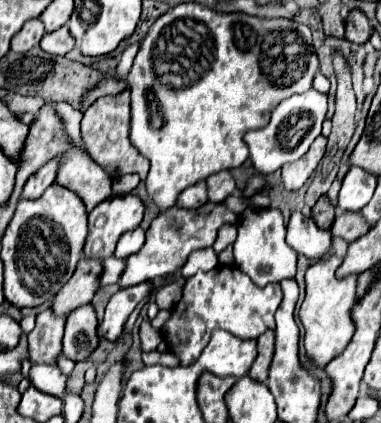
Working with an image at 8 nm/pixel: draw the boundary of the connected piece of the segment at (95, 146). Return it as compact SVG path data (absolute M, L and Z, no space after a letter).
M126 88L122 94L116 96L102 96L94 104L90 104L84 110L82 118L82 142L86 144L90 156L108 172L112 178L118 178L128 172L140 174L144 180L148 174L148 160L140 156L140 152L132 146L128 138L128 128L130 128L130 90Z

